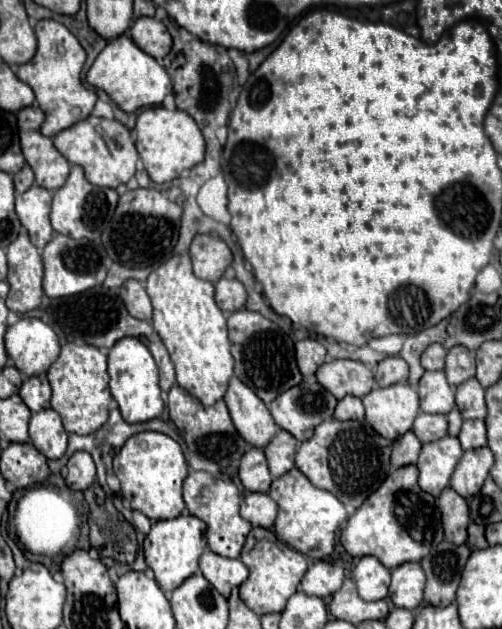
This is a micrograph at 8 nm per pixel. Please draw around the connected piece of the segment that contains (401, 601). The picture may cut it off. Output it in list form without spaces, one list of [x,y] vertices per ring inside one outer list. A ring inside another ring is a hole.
[[[405,562],[393,570],[389,598],[395,606],[415,610],[423,602],[425,574],[419,562]]]

